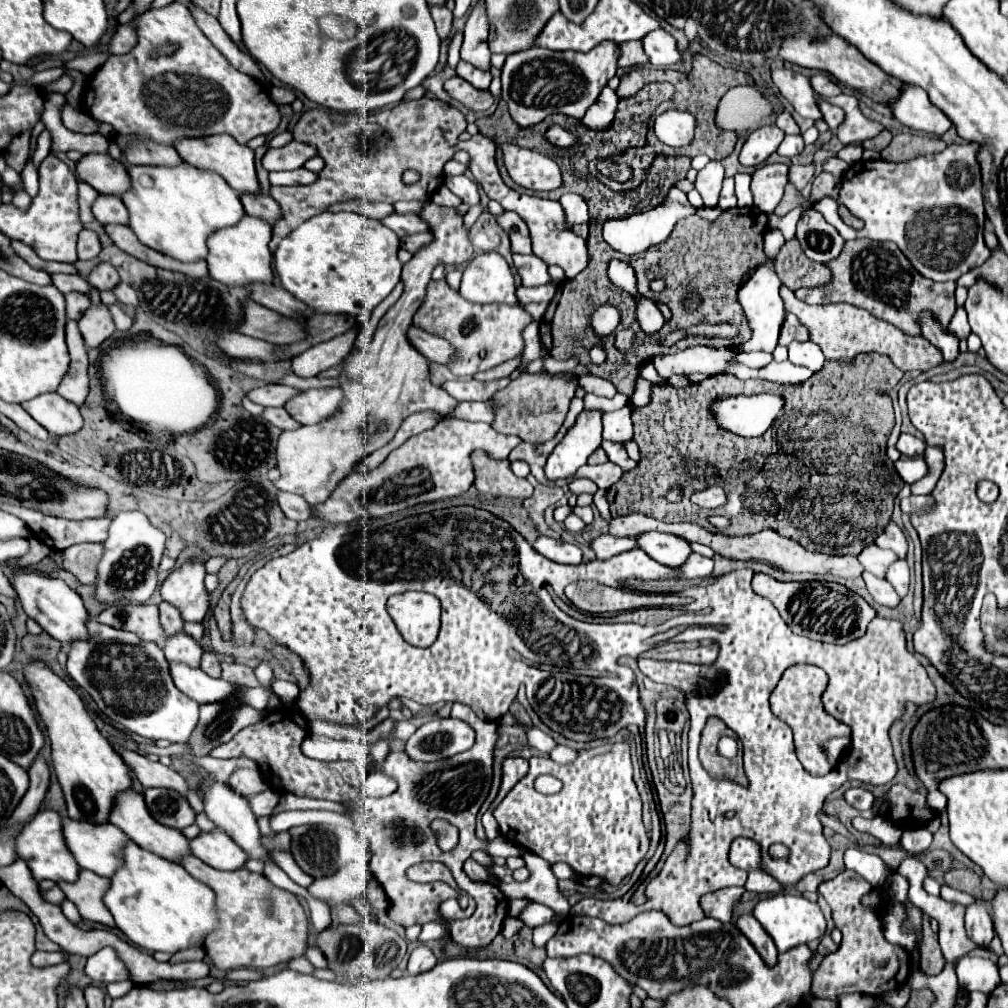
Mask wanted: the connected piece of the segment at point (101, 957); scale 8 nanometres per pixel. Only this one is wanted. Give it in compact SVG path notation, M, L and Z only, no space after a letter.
M103 948L97 954L89 956L85 972L95 982L117 982L117 980L129 980L129 974L123 966L123 962L117 958L113 948Z

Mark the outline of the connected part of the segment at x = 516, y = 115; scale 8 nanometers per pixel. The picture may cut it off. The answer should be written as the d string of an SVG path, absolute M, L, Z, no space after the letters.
M601 42L601 46L589 52L529 48L521 54L511 54L501 70L501 98L509 104L509 112L519 126L533 126L555 112L583 118L585 110L599 98L603 86L617 74L617 50L617 42Z

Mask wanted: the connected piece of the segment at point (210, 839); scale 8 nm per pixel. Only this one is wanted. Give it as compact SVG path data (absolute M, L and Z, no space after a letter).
M223 830L199 834L197 838L189 840L189 850L193 856L217 870L239 870L247 862L245 850L237 846Z

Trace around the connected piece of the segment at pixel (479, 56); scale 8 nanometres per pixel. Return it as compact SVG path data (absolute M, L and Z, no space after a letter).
M483 2L471 12L463 32L461 60L473 64L479 70L491 70L491 52L487 46L487 18Z

